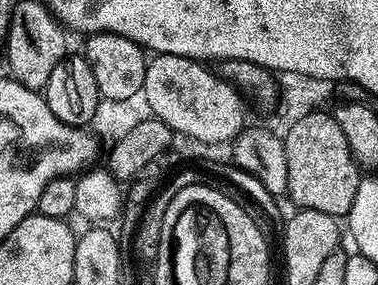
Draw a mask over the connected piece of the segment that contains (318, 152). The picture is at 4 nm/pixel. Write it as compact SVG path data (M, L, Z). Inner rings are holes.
M323 109L309 113L285 131L282 141L285 145L285 161L289 161L287 189L289 199L296 203L294 206L299 209L317 209L317 213L329 213L336 217L346 216L353 205L353 197L357 197L361 168L349 147L345 133L341 133L341 125L337 125L334 114Z

